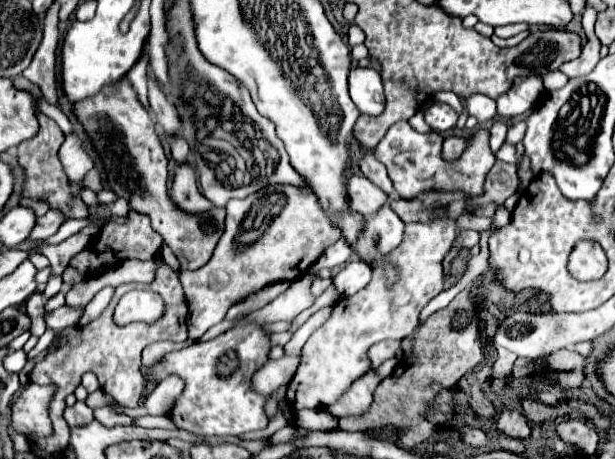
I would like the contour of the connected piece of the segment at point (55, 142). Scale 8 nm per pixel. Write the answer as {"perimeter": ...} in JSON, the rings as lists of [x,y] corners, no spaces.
{"perimeter":[[[38,112],[38,122],[40,122],[40,132],[38,136],[34,136],[32,140],[26,140],[18,146],[18,160],[26,170],[26,186],[24,186],[24,196],[30,198],[44,198],[48,200],[48,204],[52,208],[62,210],[68,218],[88,218],[88,206],[82,200],[82,190],[90,188],[94,192],[100,192],[104,188],[104,180],[98,172],[98,168],[92,168],[80,182],[72,182],[64,168],[62,162],[58,158],[58,150],[64,142],[64,134],[58,128],[58,124],[54,120],[50,120],[48,116],[44,116],[42,112]]]}

